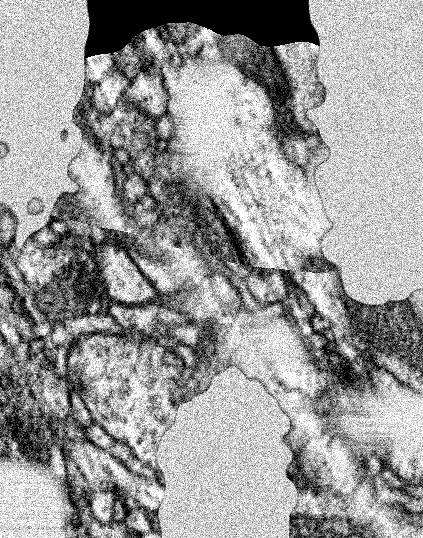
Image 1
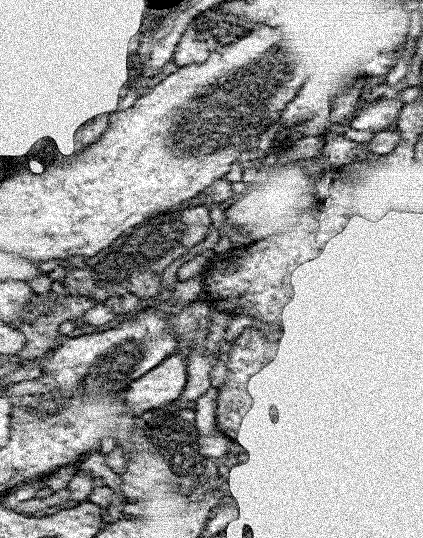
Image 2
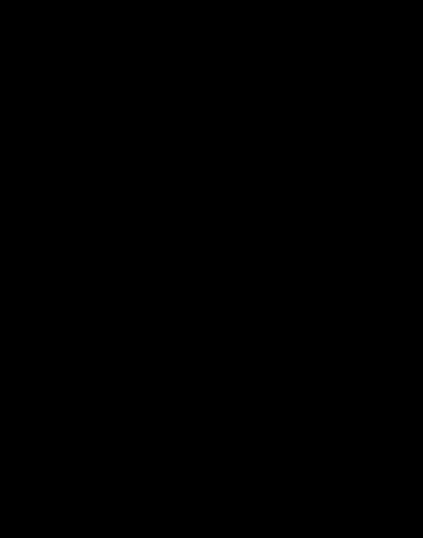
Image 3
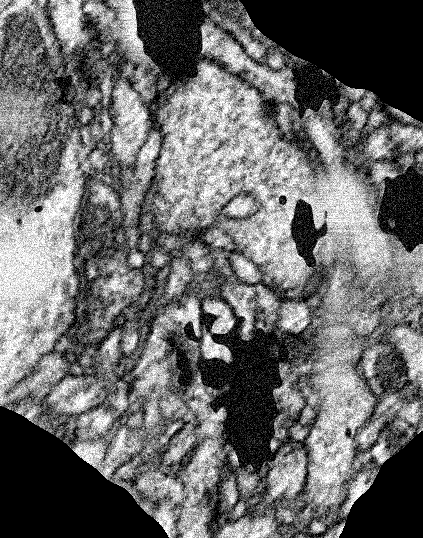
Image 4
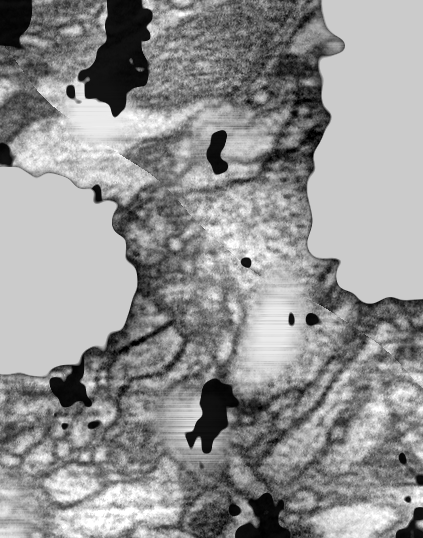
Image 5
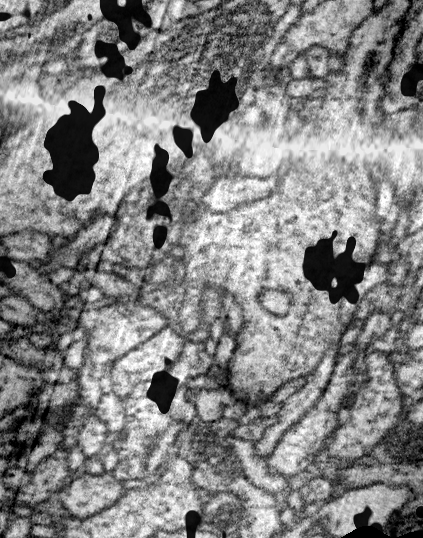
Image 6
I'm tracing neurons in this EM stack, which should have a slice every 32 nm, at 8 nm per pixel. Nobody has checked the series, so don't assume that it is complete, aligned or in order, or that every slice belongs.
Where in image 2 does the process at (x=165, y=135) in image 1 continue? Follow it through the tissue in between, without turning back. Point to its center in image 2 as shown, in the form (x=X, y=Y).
(x=41, y=285)

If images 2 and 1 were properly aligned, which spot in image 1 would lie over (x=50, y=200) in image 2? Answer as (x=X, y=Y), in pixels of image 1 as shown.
(x=248, y=135)

